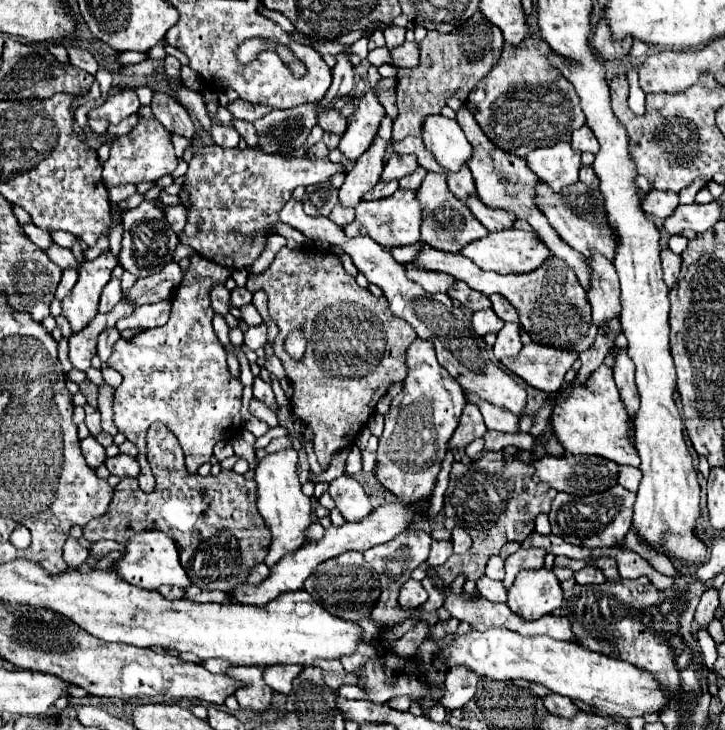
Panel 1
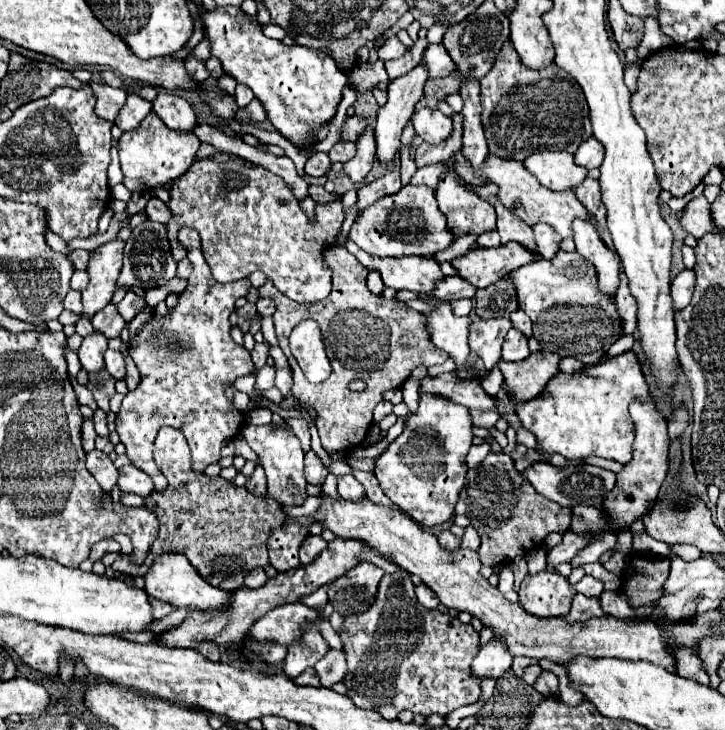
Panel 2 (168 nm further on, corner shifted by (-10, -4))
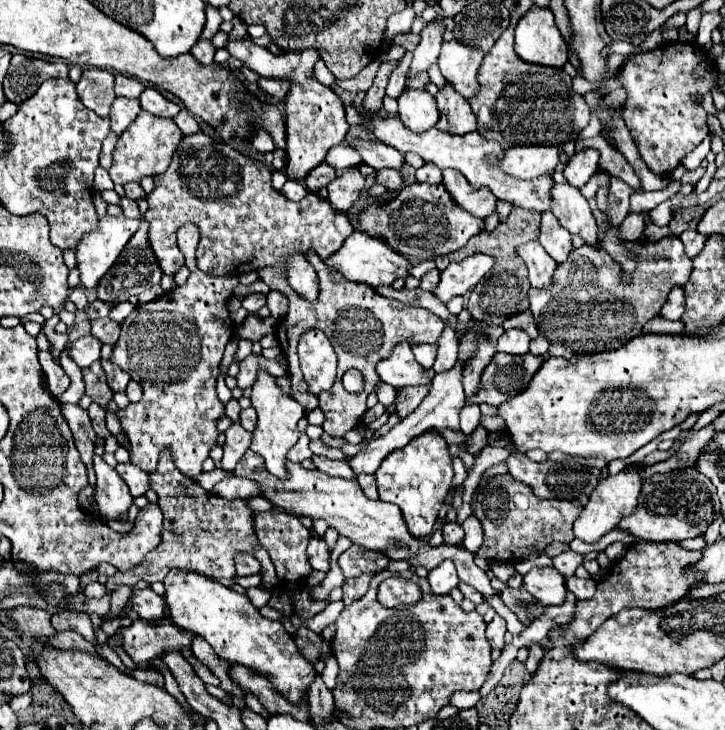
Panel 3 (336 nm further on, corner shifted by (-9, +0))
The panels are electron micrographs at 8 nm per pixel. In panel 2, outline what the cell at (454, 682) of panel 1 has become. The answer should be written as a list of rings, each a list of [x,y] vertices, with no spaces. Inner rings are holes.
[[[491,637],[489,643],[485,643],[479,651],[479,655],[473,659],[473,673],[479,675],[479,679],[495,677],[499,679],[505,671],[511,667],[511,653],[507,651],[507,643],[499,637]]]

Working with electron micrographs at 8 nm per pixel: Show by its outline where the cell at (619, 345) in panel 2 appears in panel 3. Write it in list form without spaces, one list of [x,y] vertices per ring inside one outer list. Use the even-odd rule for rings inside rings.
[[[656,315],[644,325],[644,333],[682,333],[682,321],[668,321]]]

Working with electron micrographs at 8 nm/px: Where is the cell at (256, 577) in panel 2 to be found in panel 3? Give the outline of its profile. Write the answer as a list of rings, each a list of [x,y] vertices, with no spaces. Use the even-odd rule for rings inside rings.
[[[240,553],[240,555],[234,555],[234,561],[236,561],[236,571],[240,577],[246,577],[246,575],[254,575],[258,573],[262,567],[260,567],[260,561],[250,555],[250,553]]]

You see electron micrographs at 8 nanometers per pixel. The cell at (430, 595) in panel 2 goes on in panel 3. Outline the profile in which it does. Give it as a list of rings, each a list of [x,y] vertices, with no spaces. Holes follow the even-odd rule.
[[[444,561],[434,571],[428,573],[428,583],[432,587],[434,595],[448,595],[458,585],[458,575],[454,569],[454,563]]]

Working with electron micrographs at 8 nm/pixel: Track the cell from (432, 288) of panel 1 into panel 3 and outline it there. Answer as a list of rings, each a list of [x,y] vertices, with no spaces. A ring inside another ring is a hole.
[[[354,231],[350,235],[350,239],[346,239],[346,243],[342,245],[342,249],[338,249],[328,261],[328,267],[340,271],[346,279],[358,281],[358,283],[368,283],[370,287],[382,287],[382,285],[392,285],[394,279],[402,277],[406,279],[410,275],[410,269],[414,267],[414,263],[410,259],[406,259],[404,255],[400,255],[398,251],[390,249],[382,239],[370,237],[362,231]]]

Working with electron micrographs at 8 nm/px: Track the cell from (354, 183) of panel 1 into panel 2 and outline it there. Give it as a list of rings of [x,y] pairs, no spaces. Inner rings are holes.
[[[419,63],[415,69],[411,69],[407,75],[395,79],[389,83],[389,89],[387,89],[387,103],[379,109],[379,115],[377,115],[377,127],[375,127],[375,141],[377,141],[377,157],[379,157],[379,163],[385,167],[389,163],[393,163],[393,157],[395,153],[399,151],[401,147],[401,131],[405,129],[405,125],[409,123],[411,119],[411,111],[415,111],[415,103],[421,99],[423,95],[423,85],[425,81],[429,79],[429,71],[425,67],[425,63]]]

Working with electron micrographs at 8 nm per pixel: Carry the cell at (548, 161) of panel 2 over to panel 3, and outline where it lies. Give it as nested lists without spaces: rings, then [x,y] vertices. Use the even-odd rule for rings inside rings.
[[[524,145],[510,147],[504,153],[500,163],[502,171],[518,177],[518,179],[536,179],[560,165],[558,147],[542,147],[542,145]]]

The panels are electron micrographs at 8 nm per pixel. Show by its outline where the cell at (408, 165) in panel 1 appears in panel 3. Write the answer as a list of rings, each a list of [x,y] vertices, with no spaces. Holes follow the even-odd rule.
[[[452,85],[440,89],[436,101],[440,109],[440,121],[436,127],[452,135],[464,135],[476,131],[476,115],[472,113],[468,101],[460,93],[456,93]]]

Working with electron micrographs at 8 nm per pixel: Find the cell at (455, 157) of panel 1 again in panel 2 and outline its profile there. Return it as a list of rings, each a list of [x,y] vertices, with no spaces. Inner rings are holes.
[[[419,109],[411,115],[415,133],[427,143],[439,143],[451,135],[451,117],[443,115],[437,109]]]

